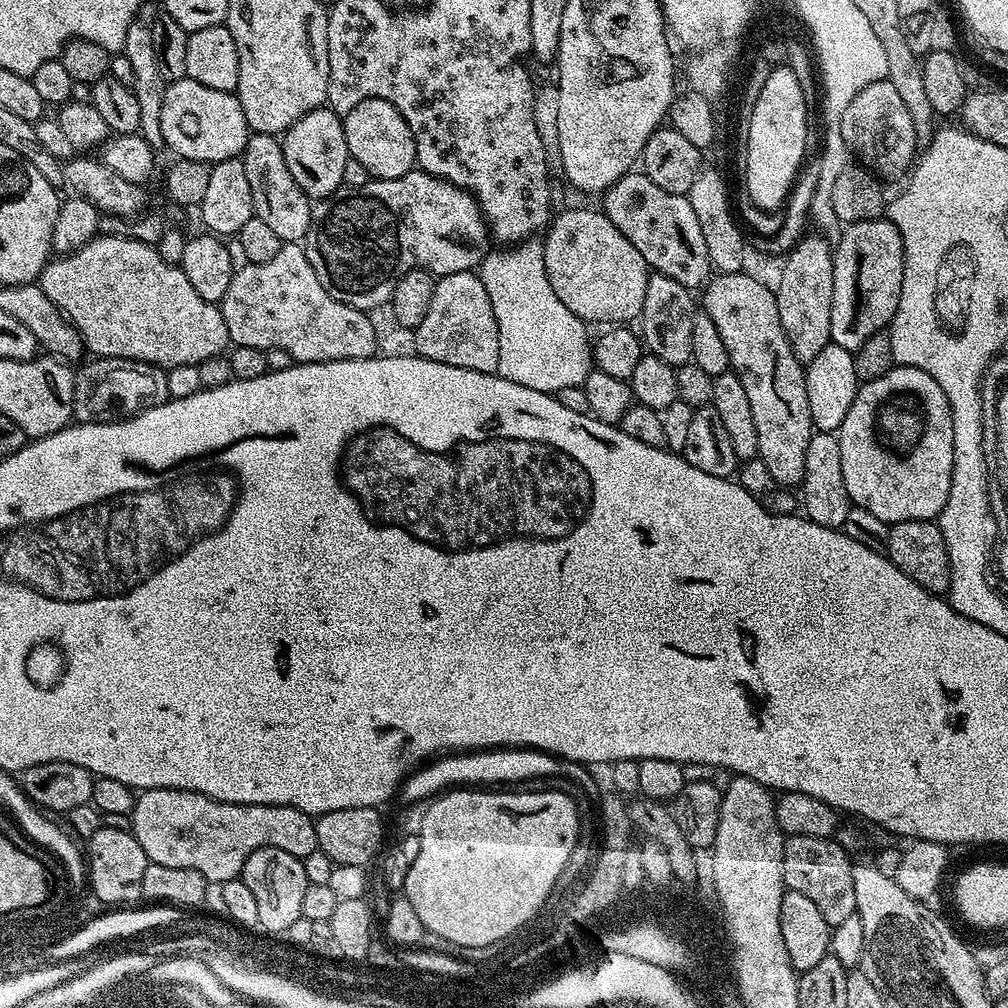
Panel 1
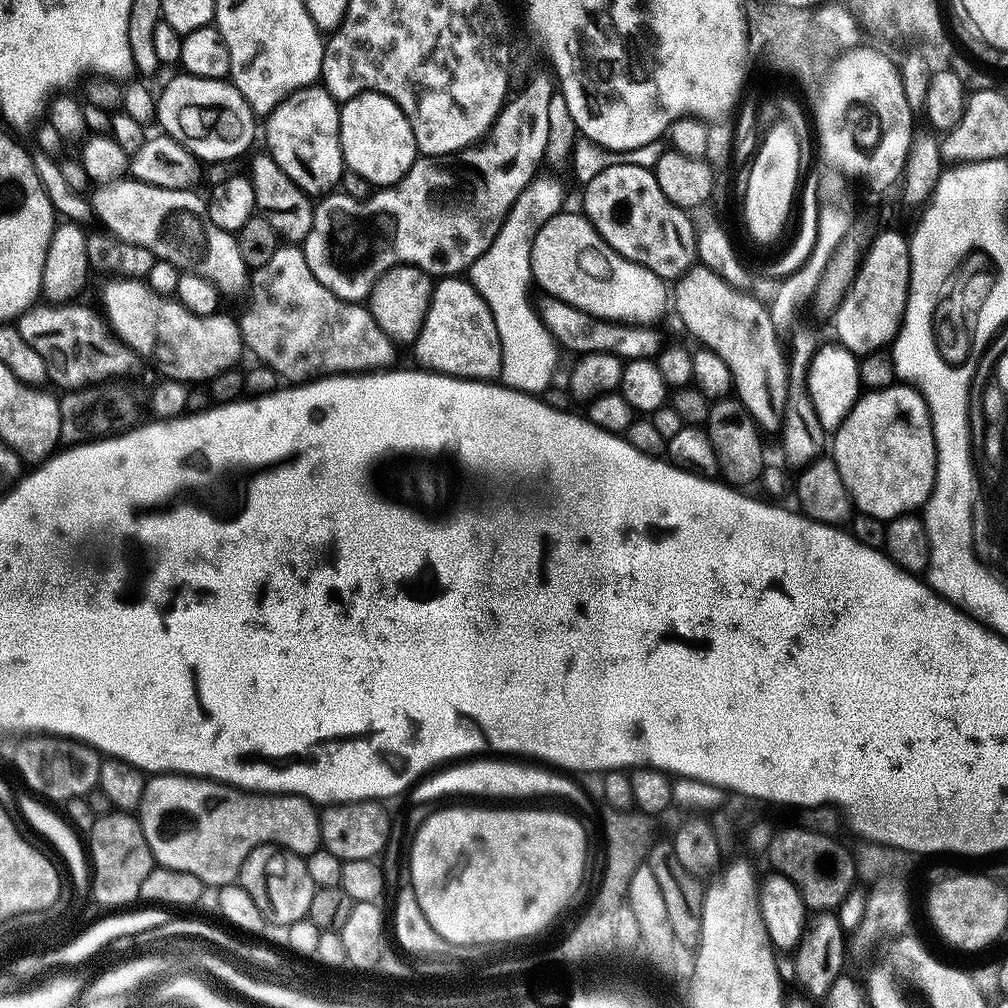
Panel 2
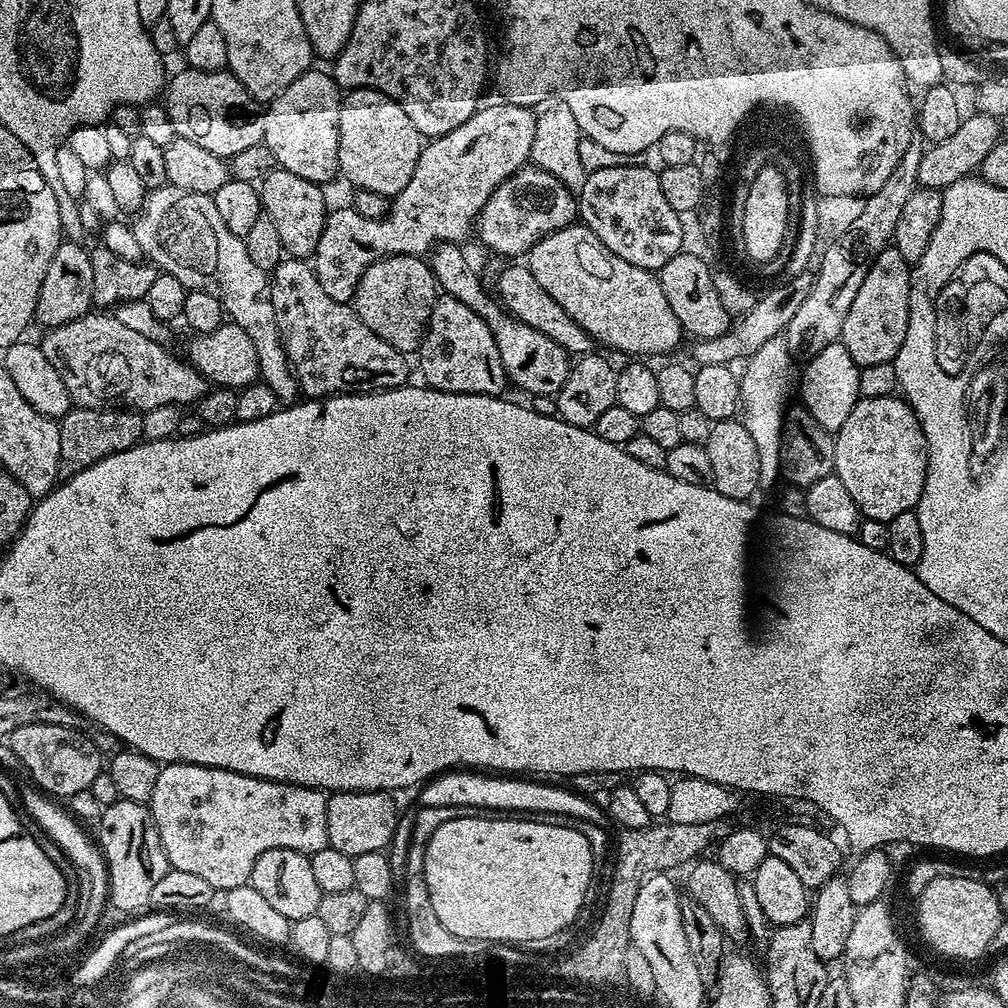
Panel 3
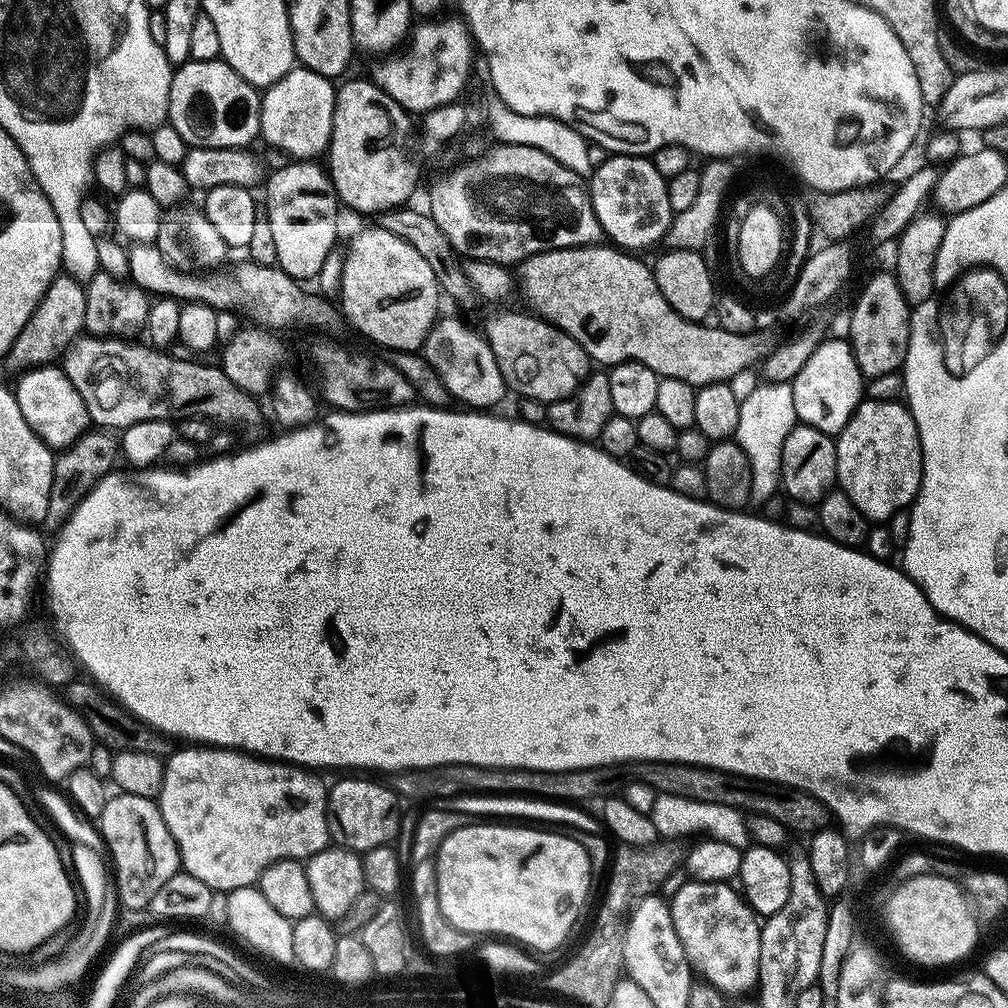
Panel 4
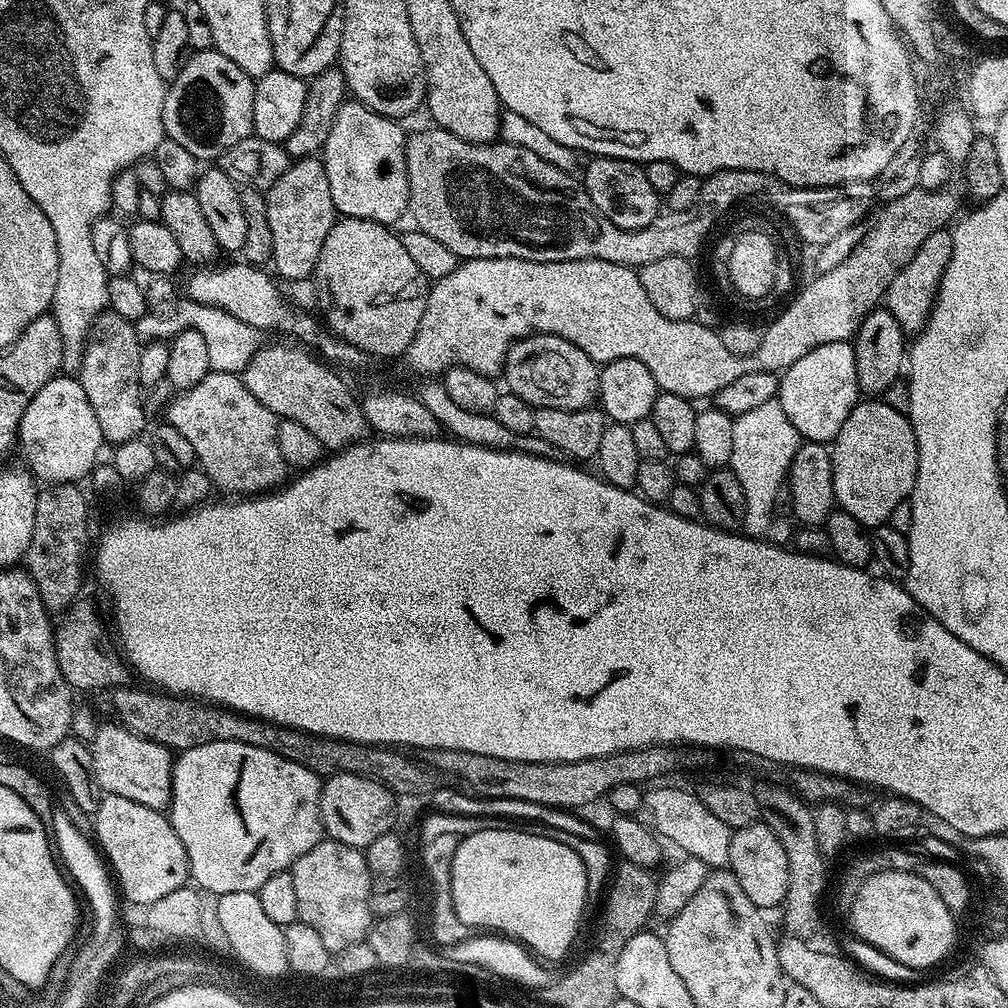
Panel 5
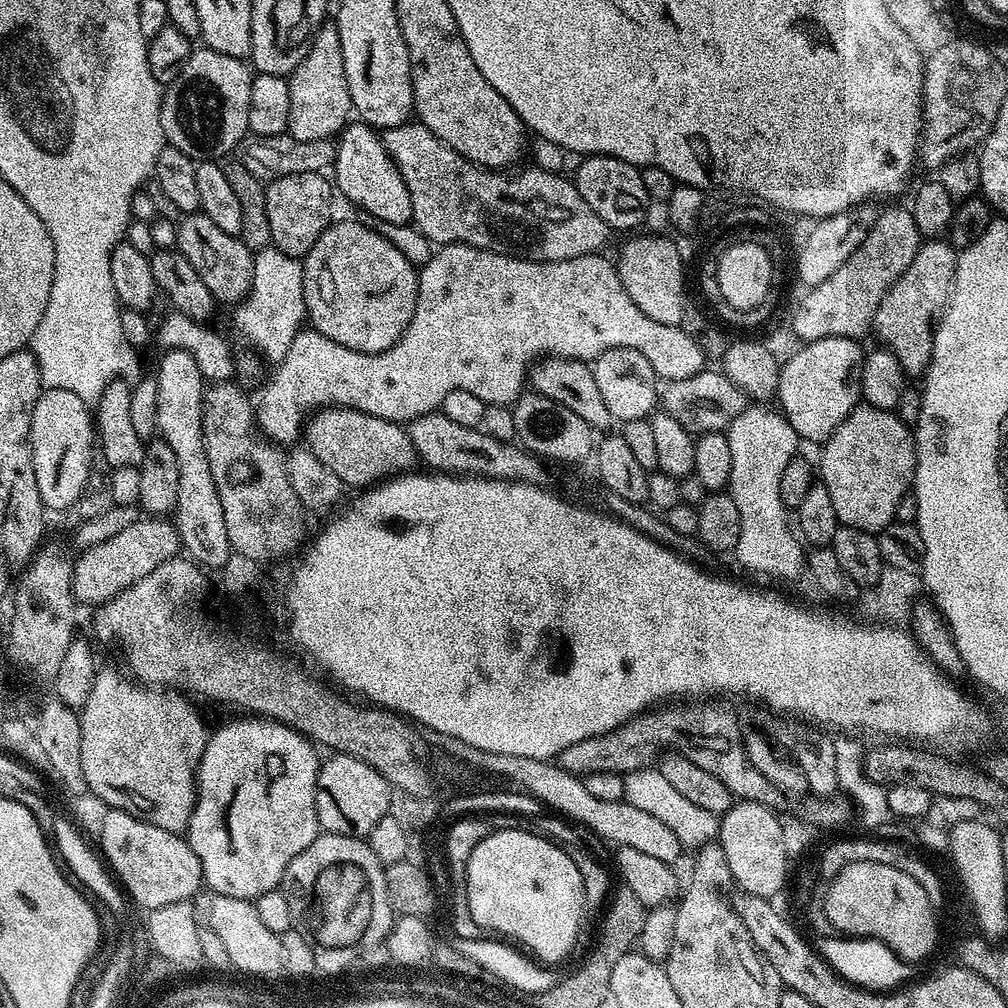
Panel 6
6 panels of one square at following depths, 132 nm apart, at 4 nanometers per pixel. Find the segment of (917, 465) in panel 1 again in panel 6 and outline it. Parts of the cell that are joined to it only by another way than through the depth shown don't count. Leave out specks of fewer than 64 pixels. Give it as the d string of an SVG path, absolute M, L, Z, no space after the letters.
M861 402L840 423L838 430L834 430L832 437L824 441L822 451L824 453L820 456L820 464L818 460L818 476L834 502L839 523L873 534L883 532L885 526L896 520L898 502L902 502L902 494L913 487L916 479L916 442L913 429L902 423L895 411L878 410Z

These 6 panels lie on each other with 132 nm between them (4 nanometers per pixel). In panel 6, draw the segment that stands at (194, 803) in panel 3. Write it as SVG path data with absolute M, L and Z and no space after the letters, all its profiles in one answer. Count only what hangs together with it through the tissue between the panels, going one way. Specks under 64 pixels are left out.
M267 718L244 719L248 720L232 720L209 735L208 745L196 770L196 805L188 823L186 839L194 854L198 854L198 862L202 862L204 884L212 887L211 891L215 895L255 902L262 894L277 891L283 885L286 866L290 866L290 862L294 862L294 858L298 858L298 854L302 854L302 850L306 850L306 846L310 846L310 842L314 842L317 836L321 835L322 829L316 817L316 775L320 772L322 760L321 757L316 757L317 745L313 744L303 732L295 732L290 726Z

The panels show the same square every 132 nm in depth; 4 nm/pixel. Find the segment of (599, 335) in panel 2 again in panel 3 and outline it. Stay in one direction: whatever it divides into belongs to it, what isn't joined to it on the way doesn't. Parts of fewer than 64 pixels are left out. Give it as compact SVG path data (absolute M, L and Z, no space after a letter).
M527 263L509 264L512 265L502 269L500 277L496 280L495 295L502 303L504 311L526 326L538 330L538 334L546 334L546 338L554 338L554 342L558 342L558 346L562 346L570 354L591 353L594 348L592 336L586 334L586 330L582 330L582 326L578 326L578 322L574 322L574 318L570 318L570 314L566 314L566 310L562 310L562 306L558 306L558 302L550 298L550 294L546 294L546 290L542 290L542 286L538 286L538 278L534 278Z

